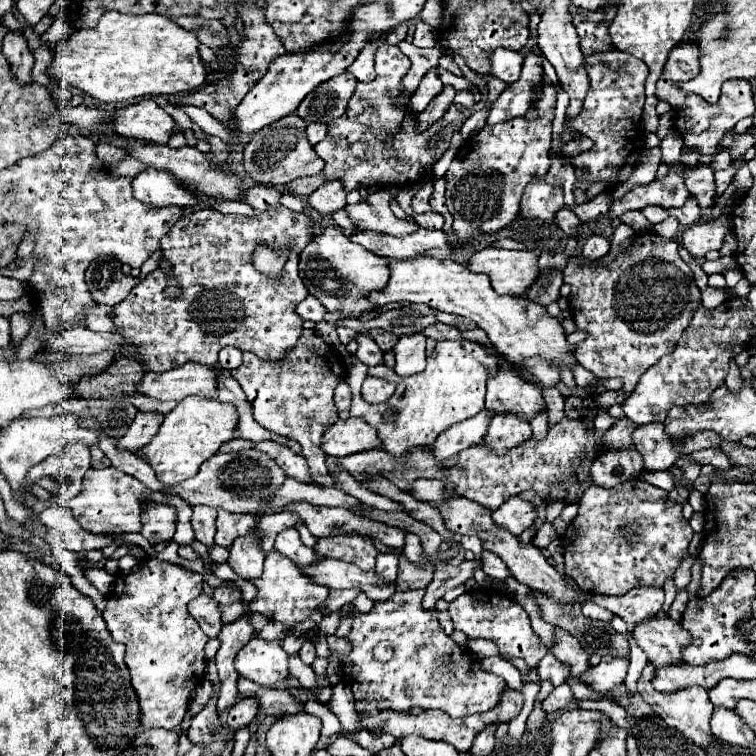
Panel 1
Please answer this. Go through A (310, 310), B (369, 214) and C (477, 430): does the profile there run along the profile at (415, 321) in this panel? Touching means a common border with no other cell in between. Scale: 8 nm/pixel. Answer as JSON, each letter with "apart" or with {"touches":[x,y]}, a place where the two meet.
{"A":"apart","B":"apart","C":"apart"}

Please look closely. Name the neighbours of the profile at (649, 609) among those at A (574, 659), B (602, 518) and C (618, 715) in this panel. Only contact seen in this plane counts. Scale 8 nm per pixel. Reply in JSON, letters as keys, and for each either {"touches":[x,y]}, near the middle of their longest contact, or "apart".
{"A":"apart","B":{"touches":[627,591]},"C":"apart"}

